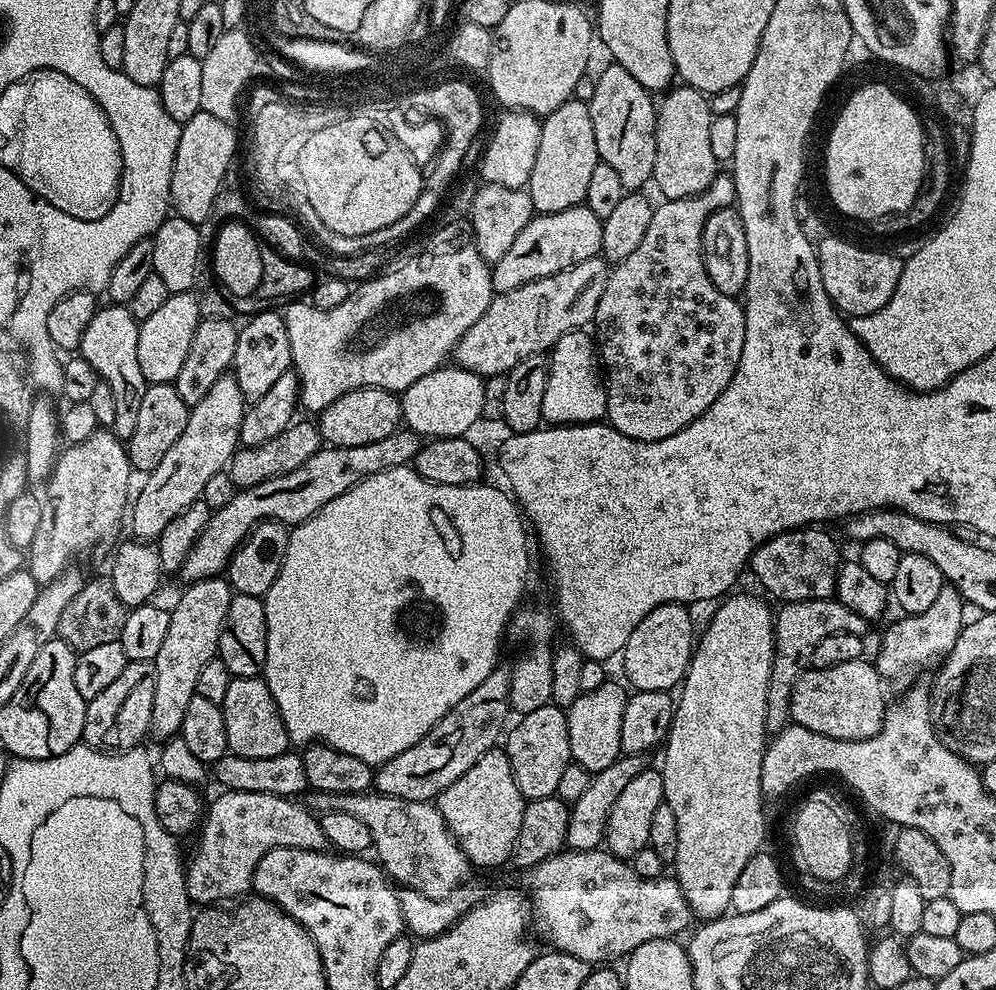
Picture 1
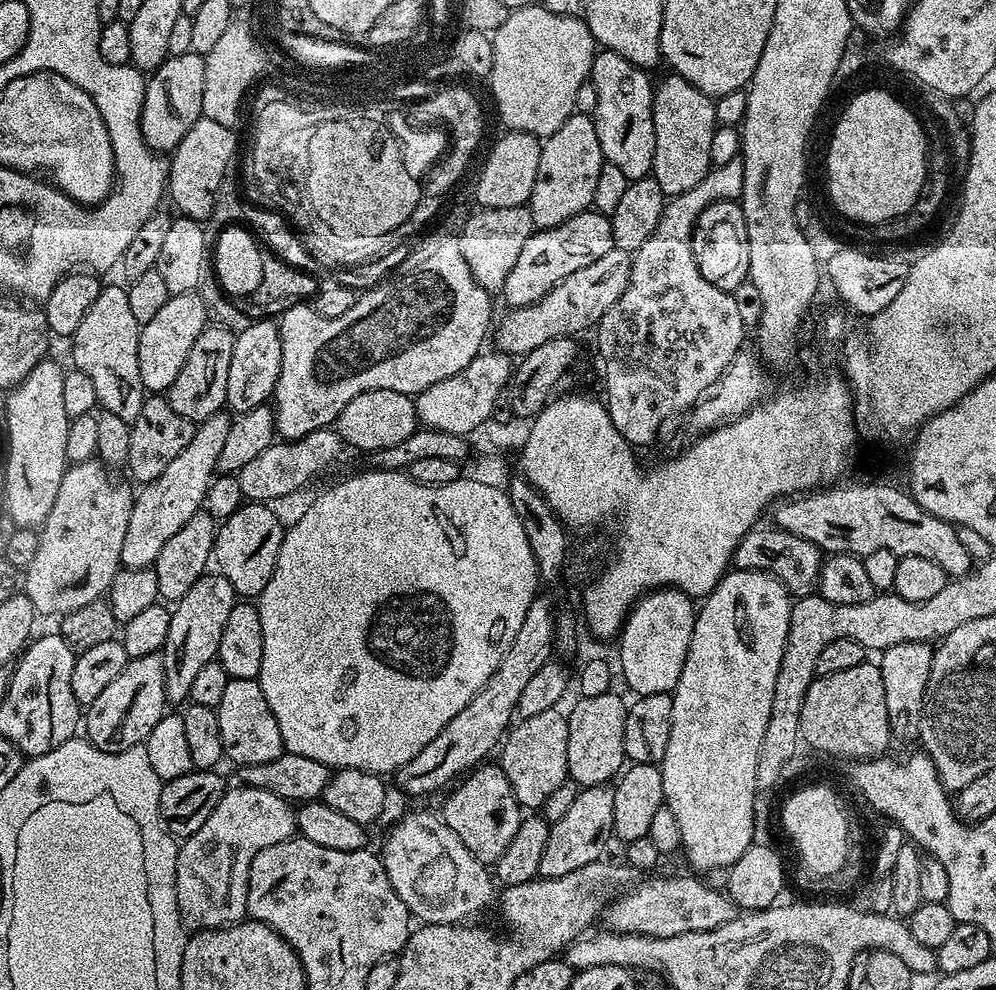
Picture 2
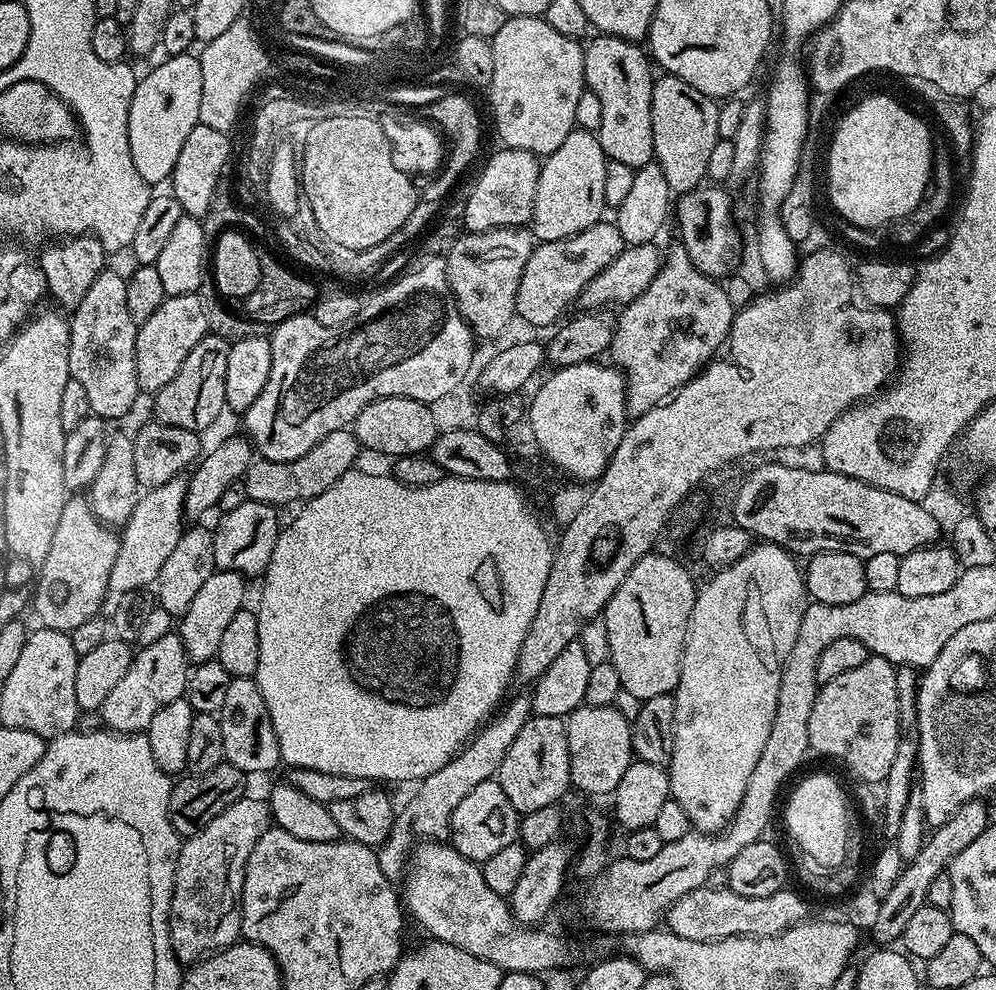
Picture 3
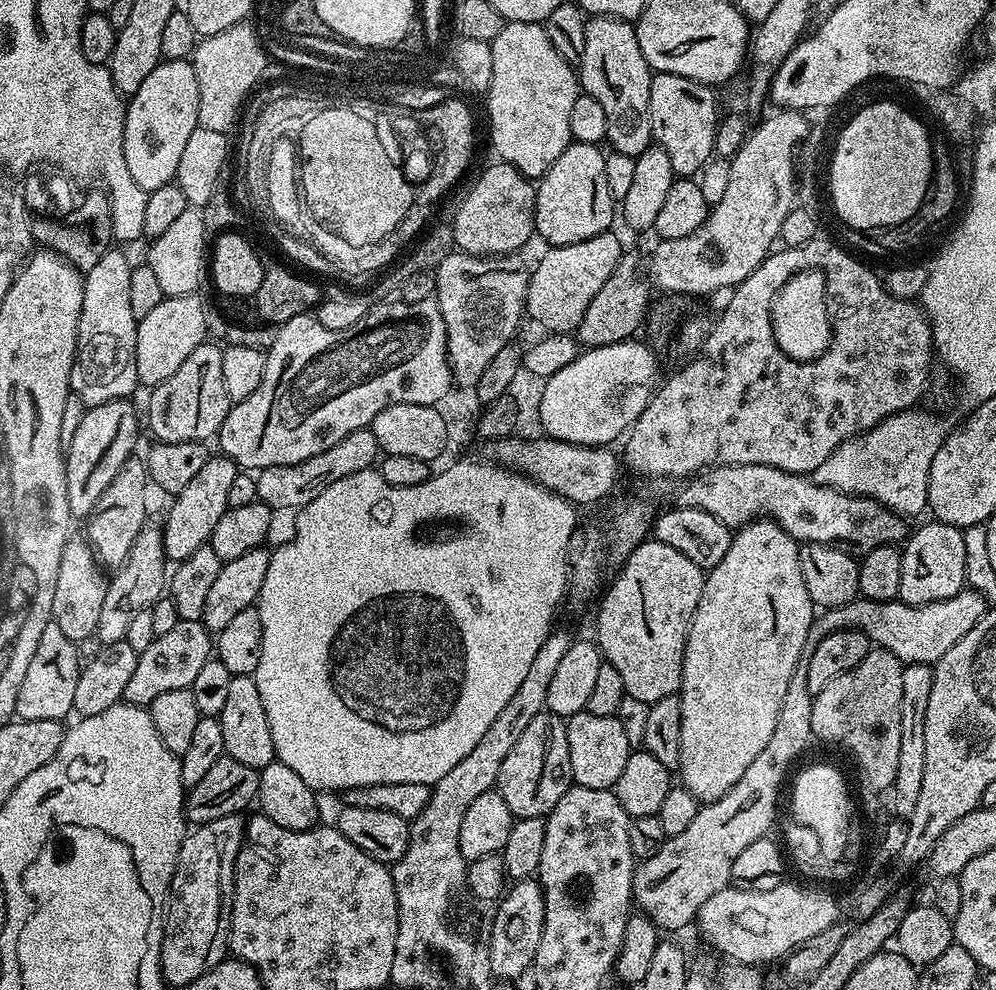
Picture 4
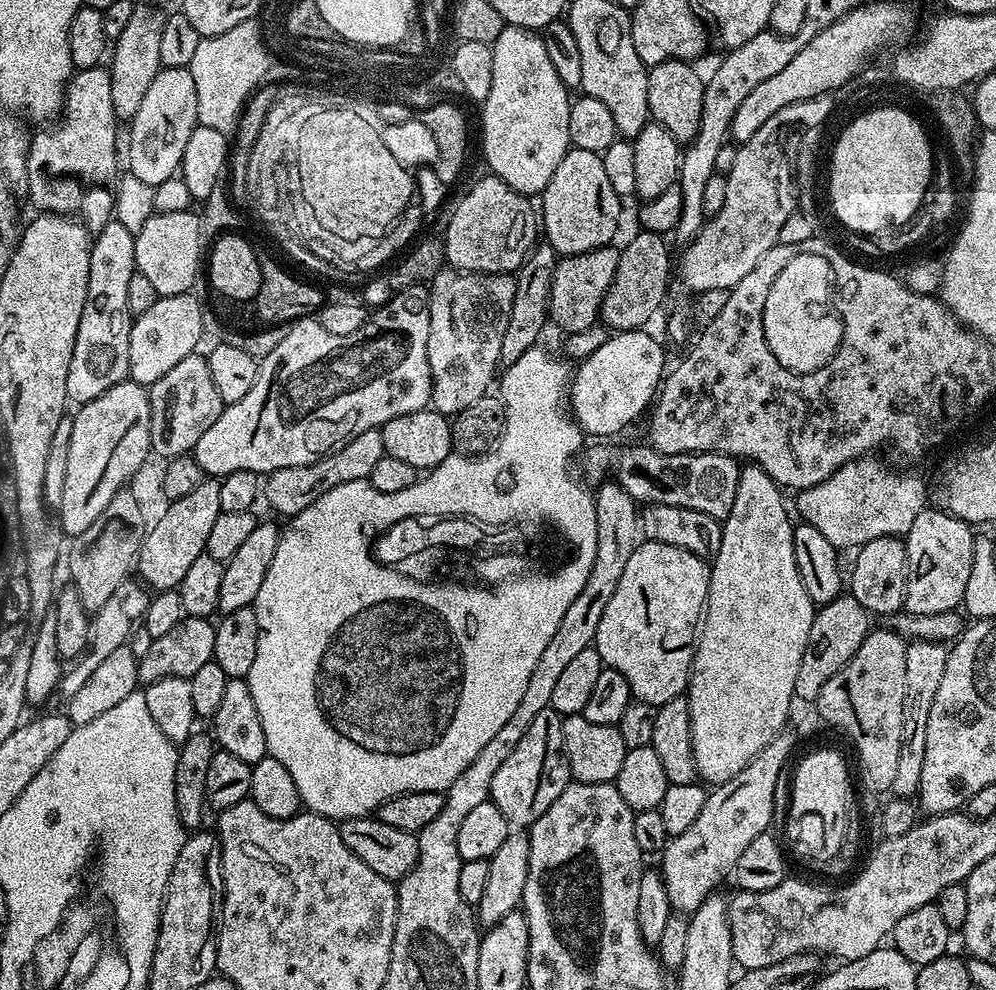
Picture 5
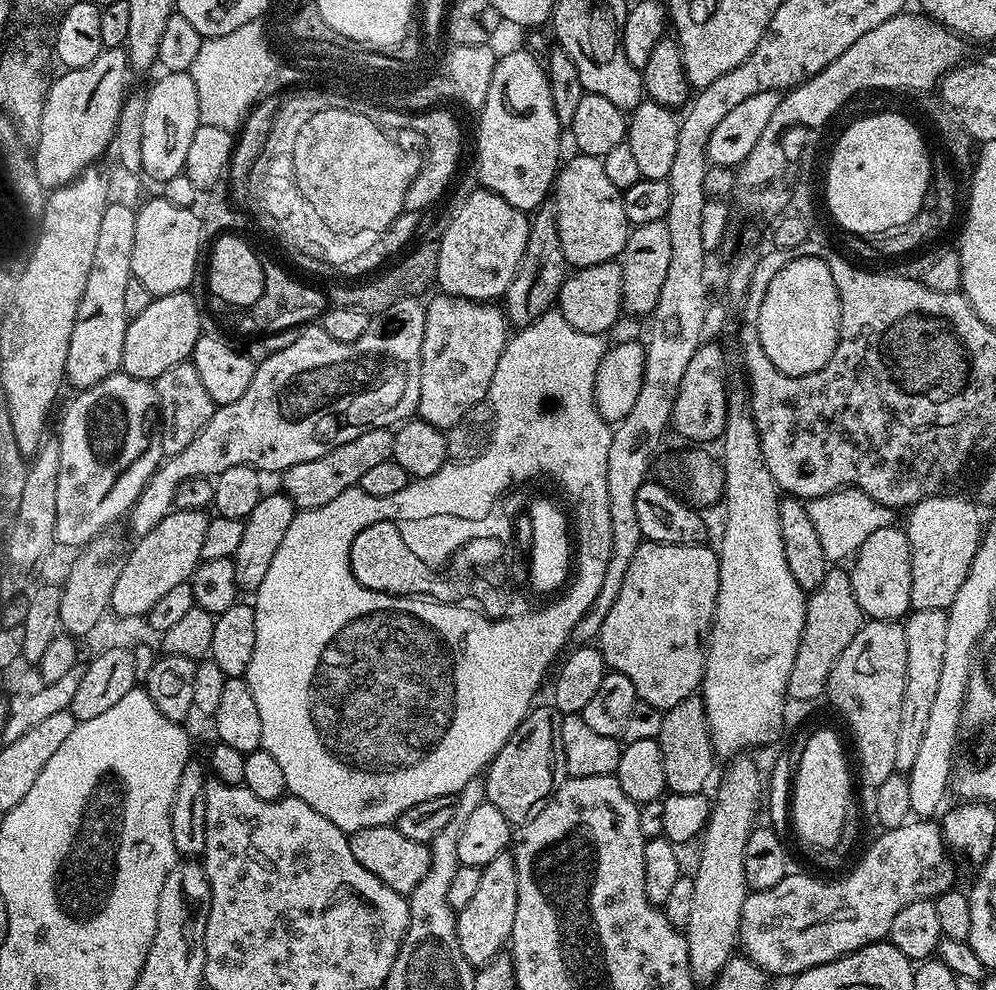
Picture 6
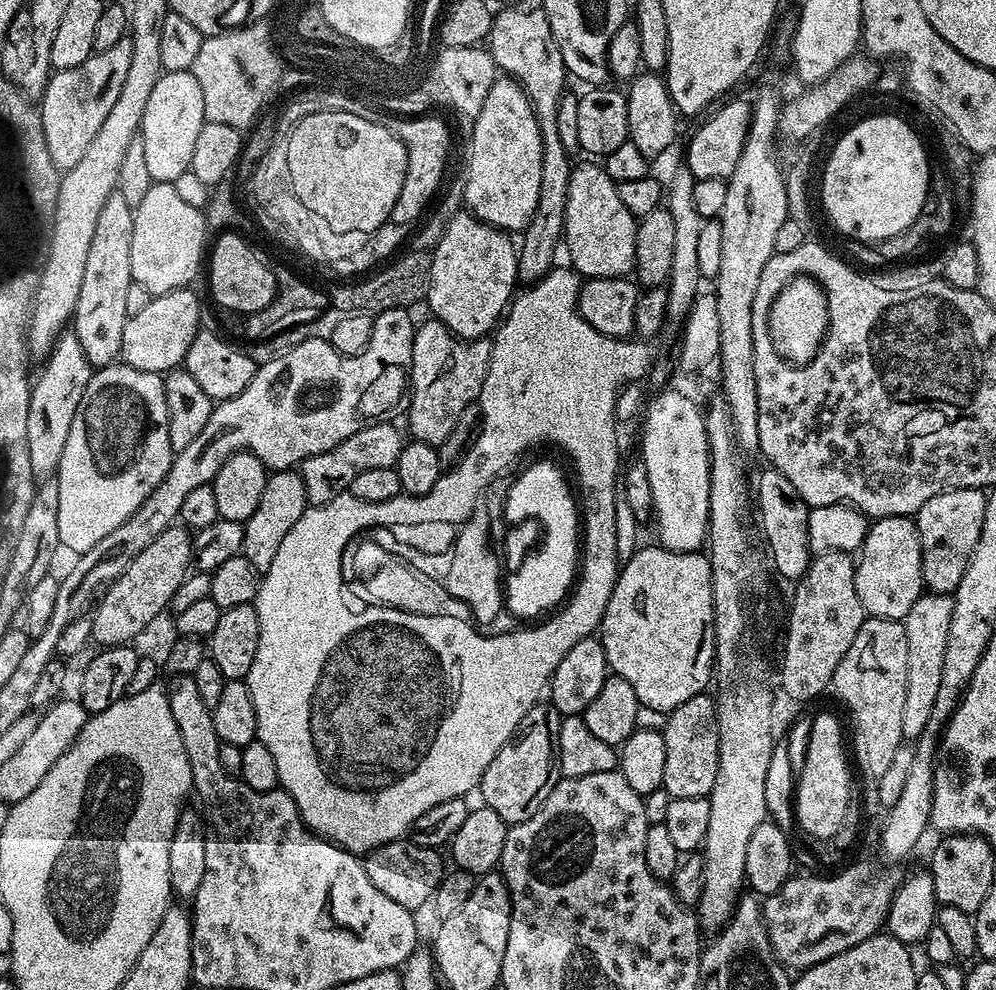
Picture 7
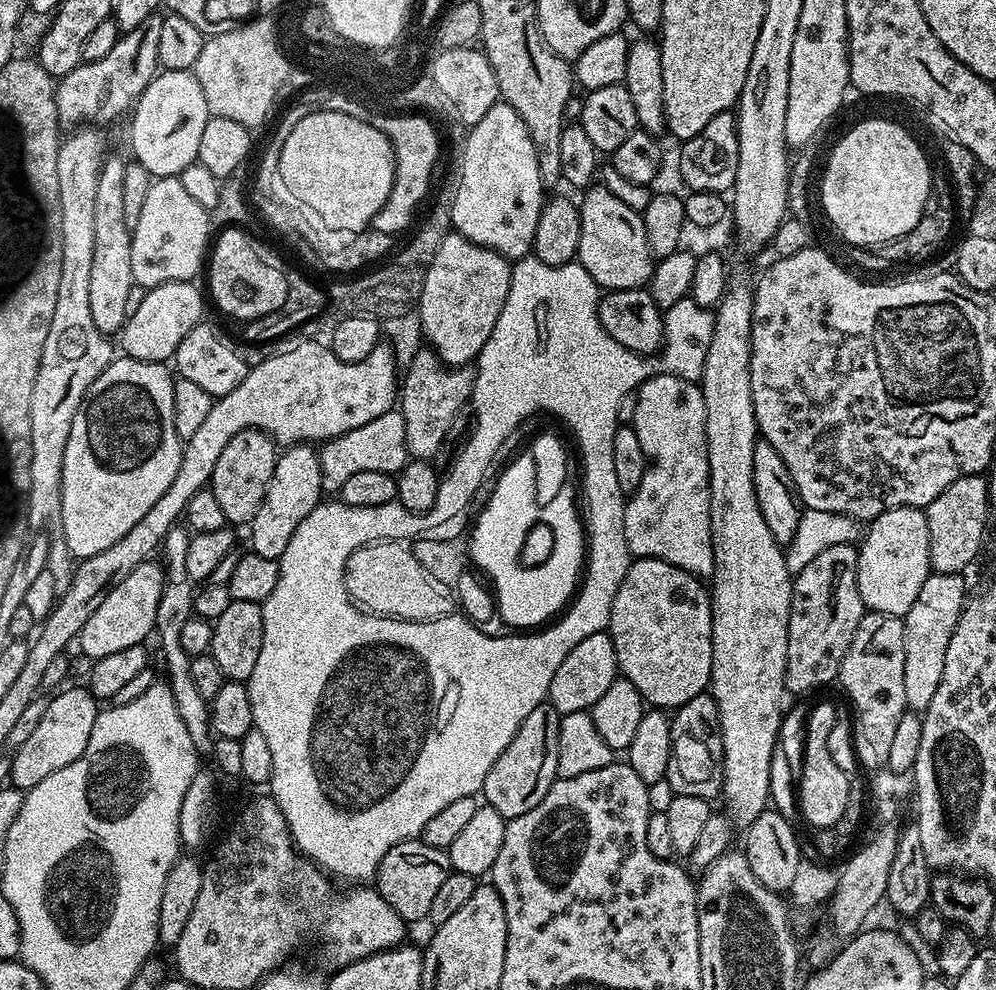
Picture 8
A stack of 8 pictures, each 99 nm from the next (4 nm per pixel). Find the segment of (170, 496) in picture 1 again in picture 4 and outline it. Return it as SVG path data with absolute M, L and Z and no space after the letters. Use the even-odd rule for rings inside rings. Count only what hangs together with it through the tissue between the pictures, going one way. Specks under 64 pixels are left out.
M145 526L137 537L134 538L133 545L130 546L127 559L119 568L111 573L108 580L108 589L106 590L106 602L102 602L102 614L98 618L98 626L95 635L99 636L101 645L113 644L119 640L125 639L127 626L130 620L134 618L136 611L151 607L156 601L163 597L166 592L166 557L164 555L164 534L159 527L151 528Z

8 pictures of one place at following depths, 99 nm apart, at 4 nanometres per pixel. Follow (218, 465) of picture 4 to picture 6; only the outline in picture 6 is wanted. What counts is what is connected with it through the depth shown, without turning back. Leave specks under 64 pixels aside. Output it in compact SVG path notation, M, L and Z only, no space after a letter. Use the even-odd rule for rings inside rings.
M176 508L169 512L150 534L139 537L135 541L136 545L123 557L124 565L122 574L118 574L118 583L114 585L112 595L111 611L118 616L145 616L160 598L165 597L174 586L189 582L197 566L200 565L200 555L202 554L202 542L206 539L206 526L210 516L207 511L195 508L194 510L182 510Z

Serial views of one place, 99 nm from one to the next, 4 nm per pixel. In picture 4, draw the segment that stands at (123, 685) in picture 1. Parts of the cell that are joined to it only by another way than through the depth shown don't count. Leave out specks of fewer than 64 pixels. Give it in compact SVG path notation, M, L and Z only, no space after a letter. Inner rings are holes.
M179 619L172 630L155 637L155 640L150 642L150 646L147 646L146 650L140 653L138 666L134 666L134 675L132 675L130 682L127 683L124 690L123 703L135 704L137 706L150 706L154 702L154 698L158 698L158 694L166 694L170 690L191 688L194 677L198 675L198 670L202 670L202 666L213 655L213 652L213 639L210 637L203 623L195 620Z

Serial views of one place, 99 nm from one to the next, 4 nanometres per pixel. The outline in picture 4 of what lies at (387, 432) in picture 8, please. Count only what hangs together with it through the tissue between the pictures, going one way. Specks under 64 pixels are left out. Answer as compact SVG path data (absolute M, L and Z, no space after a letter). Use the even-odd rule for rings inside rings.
M371 427L359 428L346 434L334 446L322 450L322 454L314 454L314 458L306 458L297 464L259 469L256 476L257 501L268 505L273 510L279 510L279 508L302 509L311 500L318 498L318 494L322 494L322 490L326 490L326 486L334 486L334 482L346 478L346 474L358 474L358 470L373 467L377 456L376 439Z

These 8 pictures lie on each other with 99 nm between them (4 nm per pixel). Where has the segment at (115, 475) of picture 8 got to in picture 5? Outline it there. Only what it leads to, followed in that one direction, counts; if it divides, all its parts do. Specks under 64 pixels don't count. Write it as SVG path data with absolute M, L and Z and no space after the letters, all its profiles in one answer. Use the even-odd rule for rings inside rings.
M131 378L110 386L106 394L98 394L98 398L75 409L67 451L65 485L58 501L61 528L59 531L64 531L68 538L80 537L82 532L99 518L98 508L92 508L92 504L86 504L86 500L92 496L98 482L106 476L110 460L122 440L122 432L138 416L144 416L146 410L150 410L148 388L143 384L135 384Z

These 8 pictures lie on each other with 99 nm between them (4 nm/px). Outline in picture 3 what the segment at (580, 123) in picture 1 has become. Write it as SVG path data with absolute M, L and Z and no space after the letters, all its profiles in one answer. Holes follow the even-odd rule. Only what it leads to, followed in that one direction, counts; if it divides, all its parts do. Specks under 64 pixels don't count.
M573 130L566 138L566 142L562 142L562 146L558 146L558 150L554 150L549 156L543 157L540 165L540 173L538 174L538 190L534 194L534 210L532 211L532 219L530 221L530 231L537 241L554 242L555 240L565 240L574 234L578 234L582 230L586 230L590 226L601 223L603 212L606 212L604 195L606 194L606 166L608 160L604 155L602 146L600 145L600 137L595 131Z

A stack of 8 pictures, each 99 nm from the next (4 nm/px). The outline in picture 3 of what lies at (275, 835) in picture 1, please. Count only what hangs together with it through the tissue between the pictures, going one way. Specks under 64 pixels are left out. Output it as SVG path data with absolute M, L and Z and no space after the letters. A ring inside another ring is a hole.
M248 794L226 806L201 832L181 843L168 915L172 948L181 965L191 966L241 939L240 895L246 862L250 850L272 823L269 805Z

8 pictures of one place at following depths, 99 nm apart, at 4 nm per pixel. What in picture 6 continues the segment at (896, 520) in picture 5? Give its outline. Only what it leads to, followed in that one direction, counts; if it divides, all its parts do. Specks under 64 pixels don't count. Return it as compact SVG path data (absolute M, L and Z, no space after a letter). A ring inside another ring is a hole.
M842 488L839 492L831 492L807 501L810 522L814 522L814 530L818 530L818 539L826 558L830 562L844 562L855 557L856 551L874 534L874 530L893 527L893 509L884 504L874 502L870 494L857 488Z

